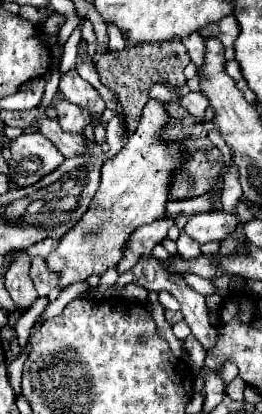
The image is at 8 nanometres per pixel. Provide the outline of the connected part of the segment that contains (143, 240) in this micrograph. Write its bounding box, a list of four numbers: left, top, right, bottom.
[117,216,175,274]

